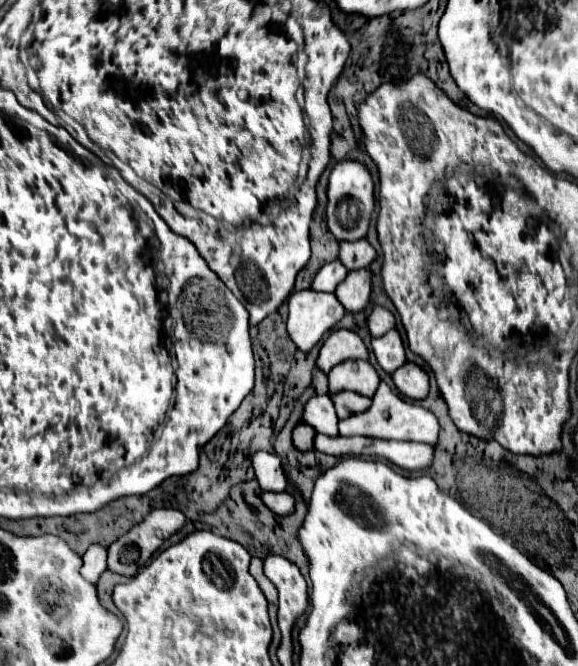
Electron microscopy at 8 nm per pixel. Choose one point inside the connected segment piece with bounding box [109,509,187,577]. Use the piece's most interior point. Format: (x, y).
(127, 556)

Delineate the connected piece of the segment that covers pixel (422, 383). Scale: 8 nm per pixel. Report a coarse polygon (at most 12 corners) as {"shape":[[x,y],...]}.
{"shape":[[405,363],[391,375],[399,393],[423,399],[429,391],[429,375]]}

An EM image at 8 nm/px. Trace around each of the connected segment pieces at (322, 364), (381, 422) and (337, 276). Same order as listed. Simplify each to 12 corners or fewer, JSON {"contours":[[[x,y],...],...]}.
{"contours":[[[349,329],[333,331],[315,359],[329,373],[347,359],[367,359],[367,347]],[[381,383],[339,435],[437,443],[437,417]],[[339,261],[325,263],[311,289],[333,293],[347,277]]]}

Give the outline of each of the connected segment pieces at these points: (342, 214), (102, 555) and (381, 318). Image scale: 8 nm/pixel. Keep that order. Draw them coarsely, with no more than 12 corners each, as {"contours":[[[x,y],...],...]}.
{"contours":[[[341,161],[327,187],[337,241],[367,235],[375,207],[365,165]],[[91,545],[81,575],[97,583],[107,569],[107,549]],[[375,305],[367,317],[371,337],[395,327],[395,317]]]}

